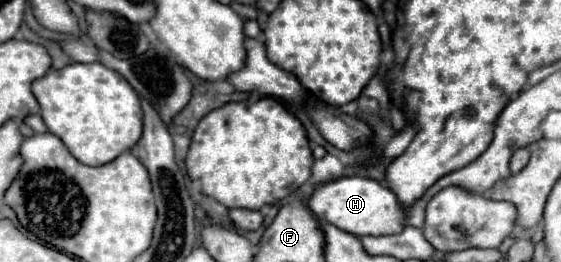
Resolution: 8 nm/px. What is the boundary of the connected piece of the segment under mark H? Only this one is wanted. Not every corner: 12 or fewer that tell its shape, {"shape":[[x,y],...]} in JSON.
{"shape":[[375,179],[319,185],[307,207],[355,237],[405,225],[395,193]]}

